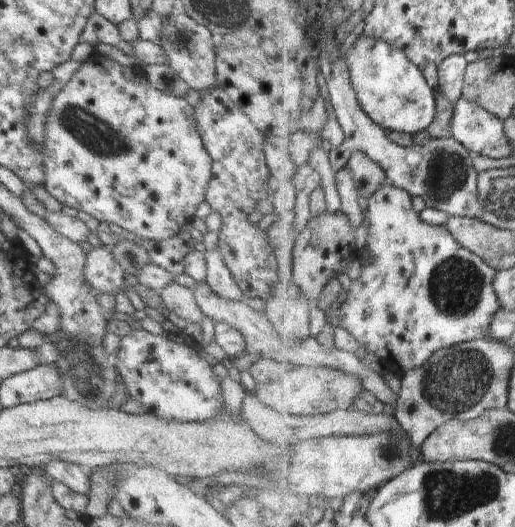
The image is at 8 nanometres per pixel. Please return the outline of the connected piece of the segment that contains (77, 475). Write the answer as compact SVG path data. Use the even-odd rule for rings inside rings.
M52 461L41 469L46 476L51 477L54 481L61 482L73 492L87 497L90 494L92 486L89 479L88 471L72 463L62 461Z

